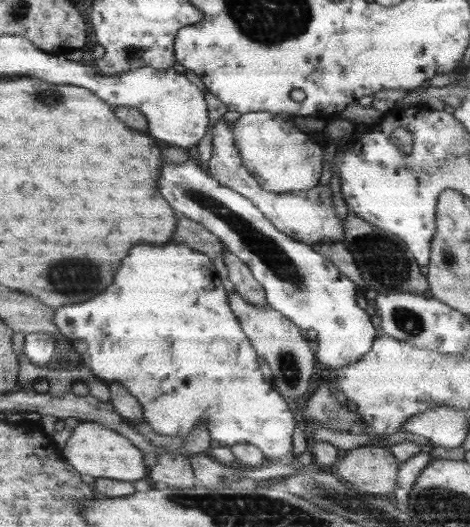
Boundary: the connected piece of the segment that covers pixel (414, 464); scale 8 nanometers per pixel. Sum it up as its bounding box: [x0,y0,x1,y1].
[395,449,431,504]

